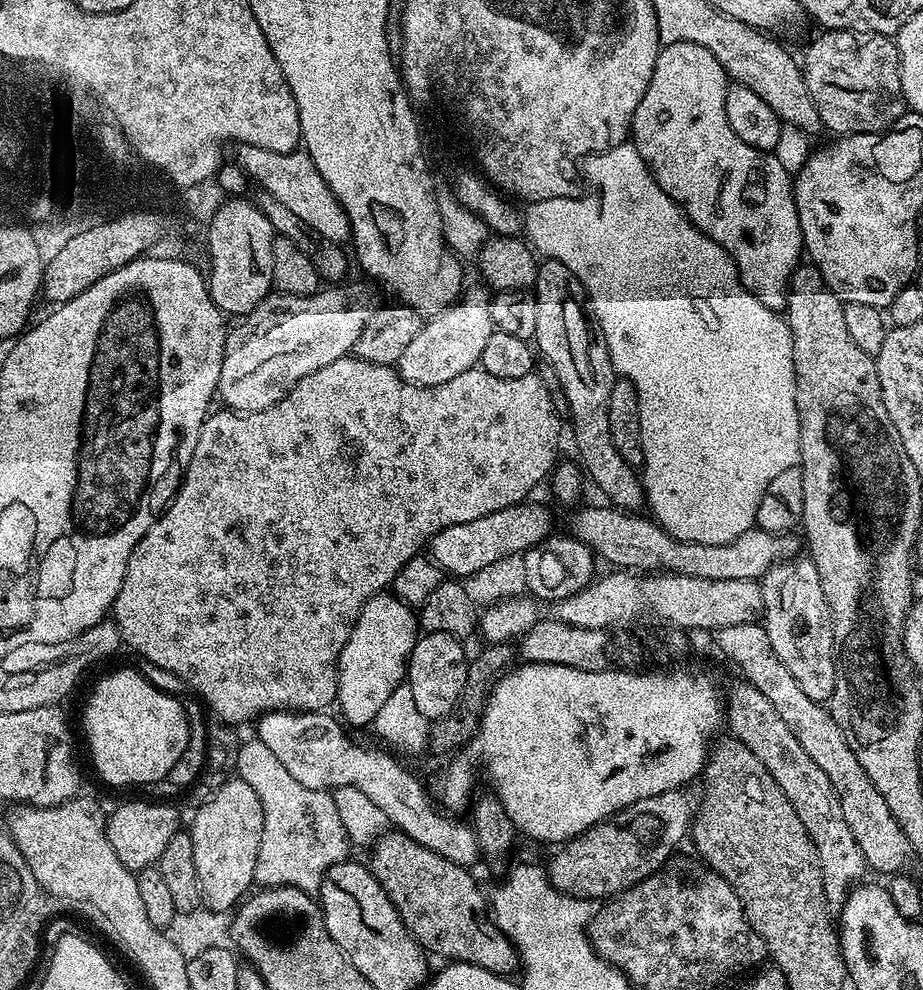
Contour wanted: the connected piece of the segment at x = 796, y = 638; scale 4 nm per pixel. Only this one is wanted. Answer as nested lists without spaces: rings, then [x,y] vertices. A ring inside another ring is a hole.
[[[810,558],[800,559],[783,560],[762,577],[762,623],[766,634],[770,634],[774,654],[778,654],[778,658],[782,658],[782,666],[794,674],[794,682],[798,682],[810,698],[828,702],[834,694],[836,677],[832,615],[814,562]]]

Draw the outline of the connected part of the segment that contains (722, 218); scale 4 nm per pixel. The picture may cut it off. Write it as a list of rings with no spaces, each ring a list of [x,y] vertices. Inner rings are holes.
[[[674,42],[663,45],[656,59],[654,74],[650,74],[650,86],[646,86],[646,94],[642,94],[642,102],[638,102],[638,110],[634,110],[630,140],[636,145],[638,154],[642,154],[646,166],[652,169],[652,176],[658,182],[658,186],[662,186],[664,193],[688,215],[688,221],[698,230],[702,230],[702,234],[718,242],[718,246],[722,246],[722,250],[730,254],[730,258],[740,271],[740,280],[746,286],[746,290],[750,290],[750,294],[754,294],[754,298],[758,298],[762,306],[770,306],[770,310],[783,313],[788,307],[788,283],[792,281],[794,270],[800,267],[804,252],[804,239],[792,193],[794,180],[773,153],[763,152],[754,146],[746,146],[746,142],[742,142],[742,138],[738,138],[738,134],[730,130],[730,122],[726,119],[726,90],[729,83],[729,78],[722,70],[718,58],[714,58],[714,54],[706,50],[706,46],[700,46],[694,42]]]

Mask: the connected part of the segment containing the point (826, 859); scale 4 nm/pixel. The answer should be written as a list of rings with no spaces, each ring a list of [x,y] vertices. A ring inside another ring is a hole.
[[[739,683],[726,692],[727,727],[729,724],[732,727],[731,735],[744,743],[754,754],[754,758],[762,762],[762,766],[766,766],[774,782],[778,782],[782,794],[786,794],[786,798],[794,806],[798,818],[802,818],[802,826],[806,826],[806,834],[810,834],[816,847],[818,862],[824,875],[824,893],[829,905],[842,906],[848,900],[848,893],[865,879],[866,865],[862,850],[854,842],[854,834],[850,834],[850,826],[846,826],[846,818],[842,818],[842,806],[838,802],[838,794],[834,786],[830,786],[830,778],[826,778],[825,772],[818,767],[818,762],[814,762],[814,758],[810,758],[810,754],[802,750],[802,742],[798,742],[798,738],[790,734],[790,726],[782,722],[782,717],[779,716],[778,710],[774,710],[774,706],[770,706],[766,694],[762,694],[762,690],[758,690],[752,684]]]

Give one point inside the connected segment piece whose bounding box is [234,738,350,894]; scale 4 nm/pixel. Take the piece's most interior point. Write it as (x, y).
(302, 836)

